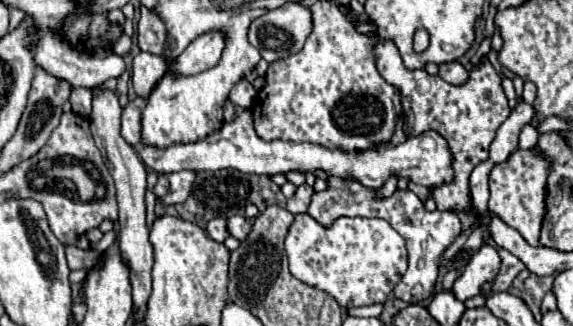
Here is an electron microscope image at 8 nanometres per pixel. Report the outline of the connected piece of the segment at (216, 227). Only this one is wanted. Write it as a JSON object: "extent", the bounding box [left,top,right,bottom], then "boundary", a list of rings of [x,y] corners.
{"extent":[206,218,230,242],"boundary":[[[214,218],[214,220],[210,220],[208,226],[206,226],[206,232],[208,232],[208,236],[212,240],[224,242],[230,236],[228,234],[228,228],[226,228],[226,218]]]}

